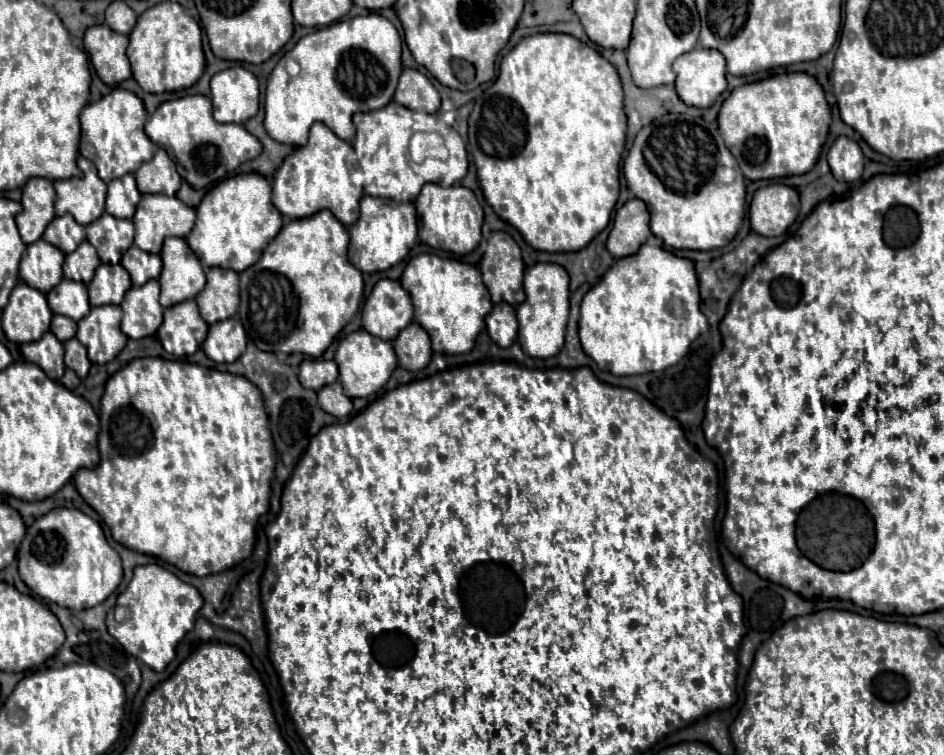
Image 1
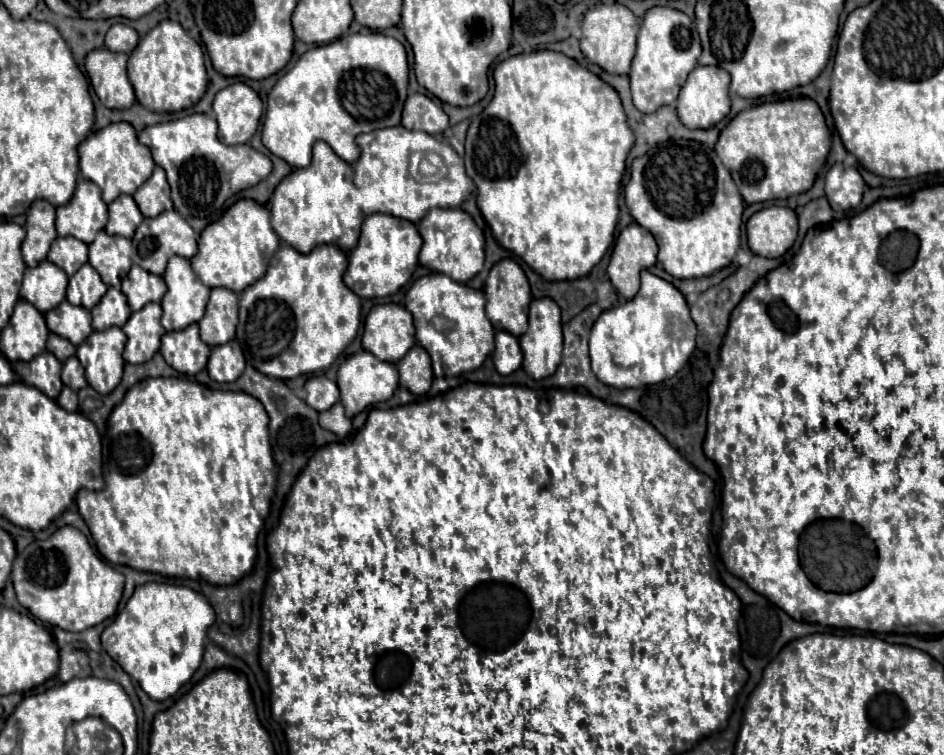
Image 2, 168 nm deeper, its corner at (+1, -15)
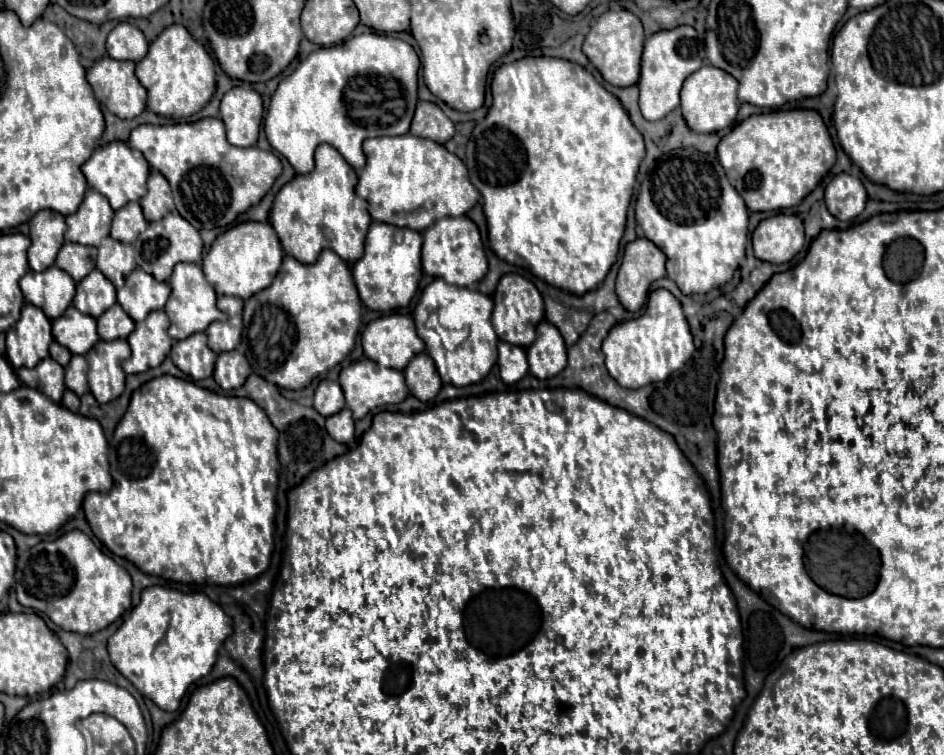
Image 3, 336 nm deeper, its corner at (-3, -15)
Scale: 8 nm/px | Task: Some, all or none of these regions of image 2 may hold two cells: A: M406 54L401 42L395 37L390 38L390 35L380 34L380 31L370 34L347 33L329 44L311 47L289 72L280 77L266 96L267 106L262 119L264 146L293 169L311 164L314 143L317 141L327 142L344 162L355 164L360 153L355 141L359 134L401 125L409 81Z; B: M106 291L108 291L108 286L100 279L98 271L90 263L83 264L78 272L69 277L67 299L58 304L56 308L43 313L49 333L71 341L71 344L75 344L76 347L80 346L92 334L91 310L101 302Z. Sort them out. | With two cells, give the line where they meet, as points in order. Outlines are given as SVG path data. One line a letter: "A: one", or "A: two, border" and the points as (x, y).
A: one
B: two, border (67, 298), (72, 304), (80, 305), (90, 311)

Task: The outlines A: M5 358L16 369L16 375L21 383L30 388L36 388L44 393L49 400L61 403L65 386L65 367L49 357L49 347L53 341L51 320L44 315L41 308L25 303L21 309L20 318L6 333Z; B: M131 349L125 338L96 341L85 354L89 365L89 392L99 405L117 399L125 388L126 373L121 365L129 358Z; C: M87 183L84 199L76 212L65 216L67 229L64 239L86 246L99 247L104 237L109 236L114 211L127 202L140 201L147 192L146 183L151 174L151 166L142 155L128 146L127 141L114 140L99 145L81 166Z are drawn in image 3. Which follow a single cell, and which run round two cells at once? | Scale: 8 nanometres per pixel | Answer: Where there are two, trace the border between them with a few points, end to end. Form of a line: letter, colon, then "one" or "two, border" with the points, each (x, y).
A: two, border (48, 357), (45, 356), (32, 367), (20, 366), (16, 369)
B: one
C: two, border (87, 187), (93, 187), (99, 191), (114, 210)

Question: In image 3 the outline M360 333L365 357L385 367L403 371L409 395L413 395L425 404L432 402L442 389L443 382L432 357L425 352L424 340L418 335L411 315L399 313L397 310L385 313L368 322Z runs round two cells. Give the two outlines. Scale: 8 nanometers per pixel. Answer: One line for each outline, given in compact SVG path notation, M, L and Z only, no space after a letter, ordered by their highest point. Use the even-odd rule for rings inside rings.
M397 310L368 322L360 333L365 357L388 368L404 371L412 357L417 353L425 352L425 343L416 331L414 319L411 315L399 313Z
M427 352L417 353L404 368L405 384L409 395L428 404L442 389L443 382Z

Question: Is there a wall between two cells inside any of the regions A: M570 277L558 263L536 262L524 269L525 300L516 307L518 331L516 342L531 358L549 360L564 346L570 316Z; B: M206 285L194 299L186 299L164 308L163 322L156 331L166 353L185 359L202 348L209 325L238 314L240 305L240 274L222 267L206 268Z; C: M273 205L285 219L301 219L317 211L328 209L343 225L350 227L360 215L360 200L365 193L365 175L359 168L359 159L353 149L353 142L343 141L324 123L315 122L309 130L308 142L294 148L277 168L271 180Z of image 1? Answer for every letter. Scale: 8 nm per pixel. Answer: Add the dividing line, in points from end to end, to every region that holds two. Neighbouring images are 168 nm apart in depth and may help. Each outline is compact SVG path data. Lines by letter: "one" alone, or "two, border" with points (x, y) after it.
A: one
B: two, border (194, 299), (200, 315), (209, 324)
C: one

